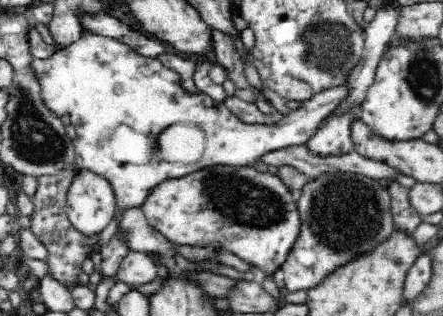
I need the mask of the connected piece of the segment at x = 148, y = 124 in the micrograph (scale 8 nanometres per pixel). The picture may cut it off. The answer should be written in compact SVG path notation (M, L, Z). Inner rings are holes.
M85 29L77 41L60 47L45 58L33 56L26 73L38 84L43 106L51 115L59 119L63 115L69 115L71 125L77 132L77 137L72 139L75 154L73 162L79 169L91 170L105 176L115 190L117 212L111 223L102 231L103 244L117 229L120 229L123 215L127 211L140 209L160 183L199 171L207 166L253 164L268 151L307 144L323 119L340 107L343 101L347 101L349 95L353 93L353 86L349 84L351 80L348 76L343 84L318 92L274 123L244 123L227 108L224 102L217 102L200 90L197 93L187 91L183 87L179 73L161 63L159 59L141 55L120 37L97 34L90 29ZM193 131L197 137L195 143L189 145L189 135L193 137Z

